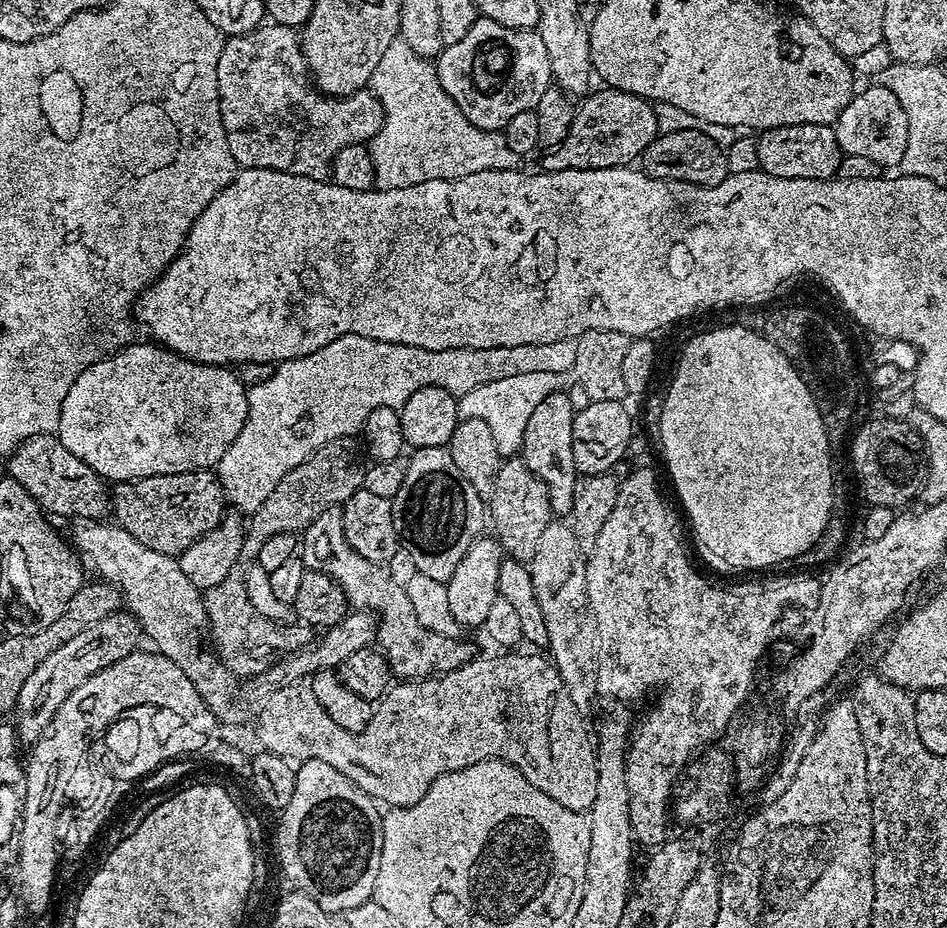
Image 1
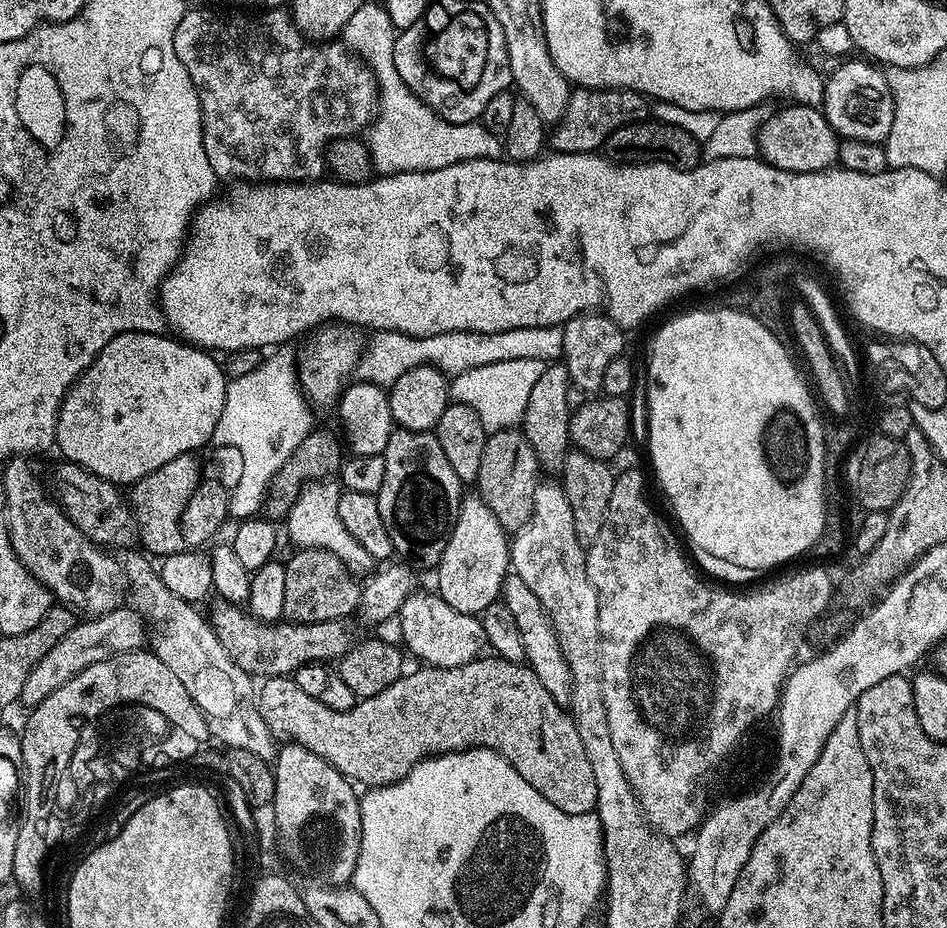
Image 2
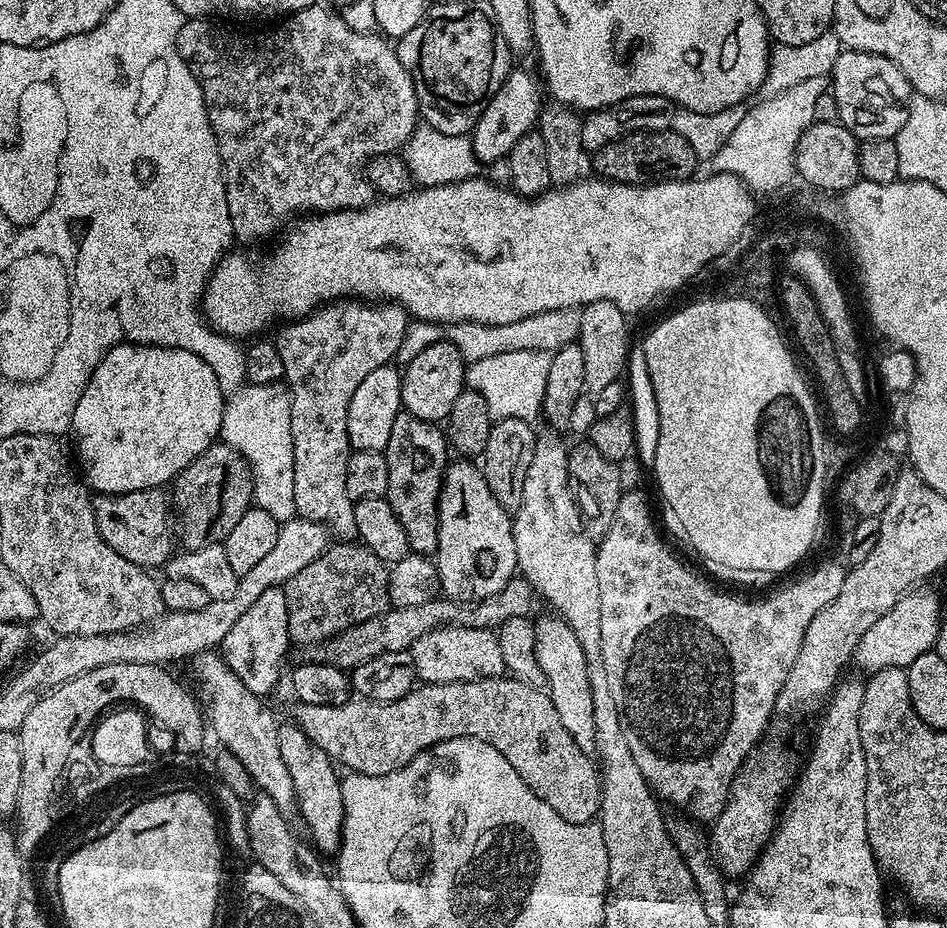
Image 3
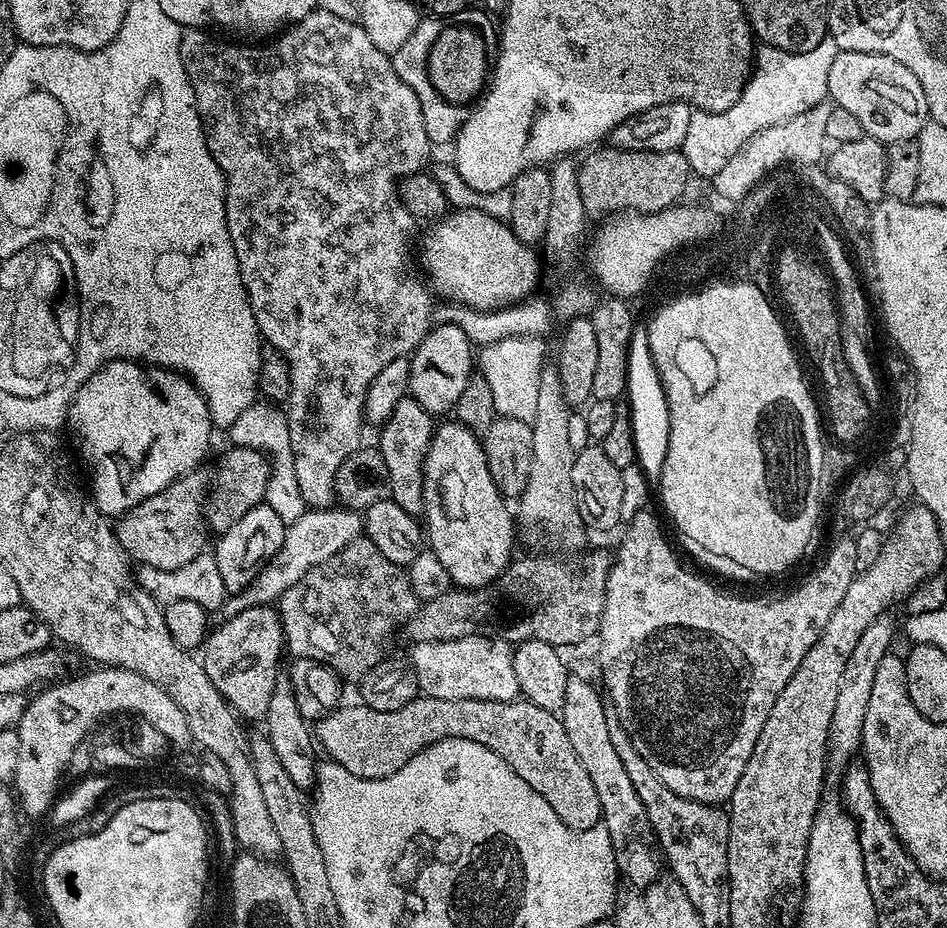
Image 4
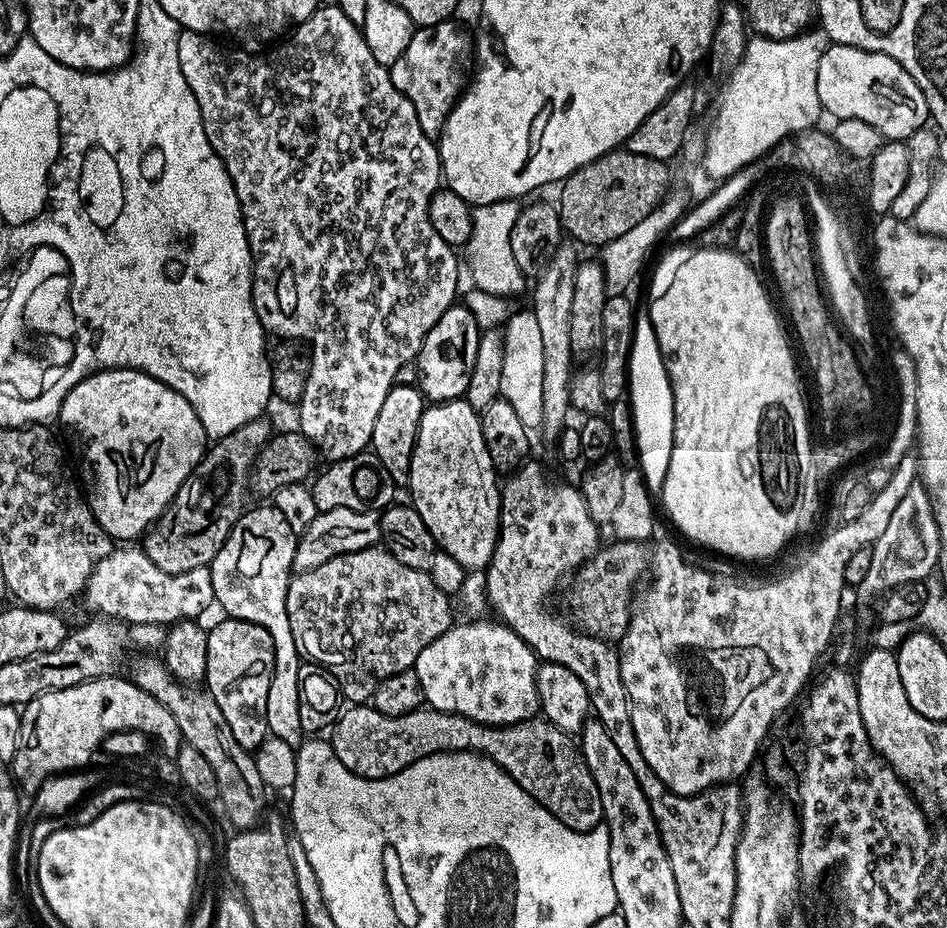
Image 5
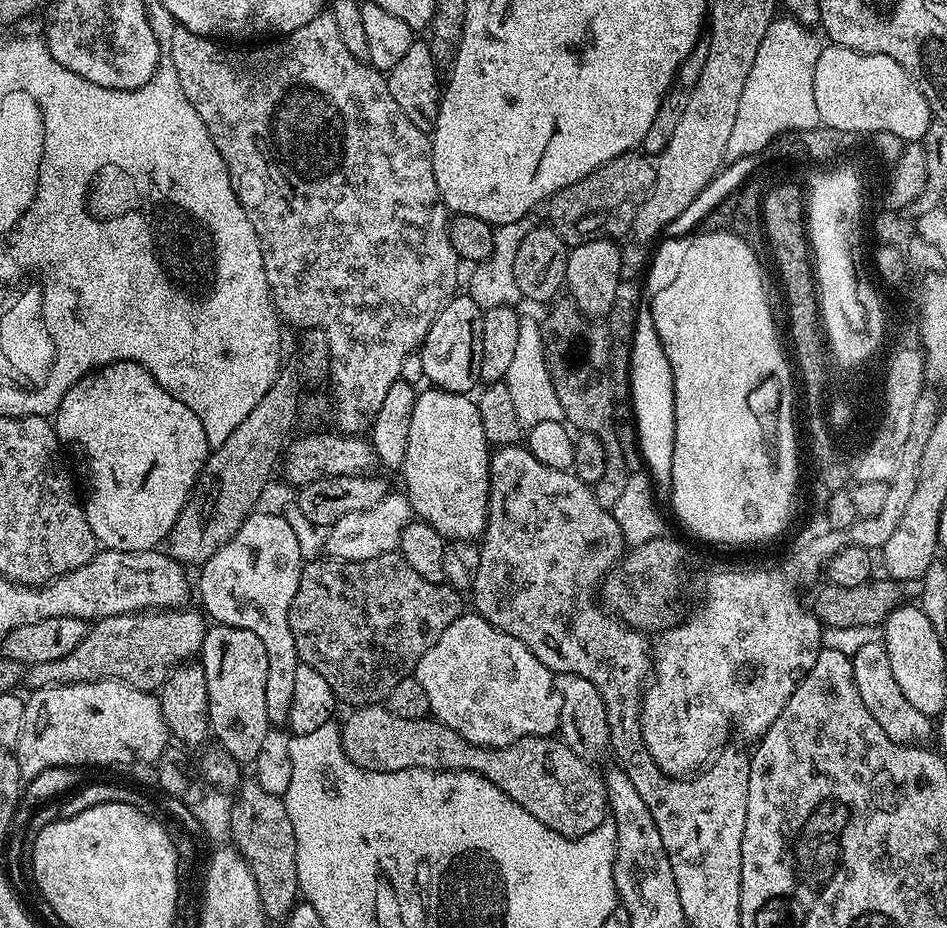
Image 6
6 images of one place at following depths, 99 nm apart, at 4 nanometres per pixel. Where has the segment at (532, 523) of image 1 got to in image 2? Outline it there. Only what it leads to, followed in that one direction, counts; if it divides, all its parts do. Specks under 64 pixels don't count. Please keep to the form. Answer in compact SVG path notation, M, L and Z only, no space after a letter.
M519 427L506 428L502 432L489 435L484 447L480 474L474 484L475 487L480 487L480 499L494 514L494 518L498 518L505 532L515 534L530 522L536 490L542 480L540 472L542 473L542 465L536 459L536 452Z

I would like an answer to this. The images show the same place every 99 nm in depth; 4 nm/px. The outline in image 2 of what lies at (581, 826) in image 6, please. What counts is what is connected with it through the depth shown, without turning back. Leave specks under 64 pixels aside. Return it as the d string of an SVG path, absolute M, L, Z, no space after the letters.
M488 654L483 658L472 660L469 664L453 668L420 666L417 669L417 672L410 673L411 671L409 671L407 674L401 675L400 679L383 688L378 694L357 699L356 705L350 710L330 710L330 706L322 706L322 702L317 702L314 698L310 698L310 694L302 691L292 676L269 676L258 688L260 713L262 718L266 718L266 726L272 731L272 735L277 741L291 742L318 754L318 758L330 762L330 766L334 766L343 776L348 777L357 785L364 784L363 786L382 788L386 784L396 784L403 776L410 774L410 770L415 764L430 756L441 756L444 752L463 752L466 748L493 748L498 755L506 758L506 762L510 762L510 766L514 766L514 770L518 770L518 774L522 774L522 778L526 778L526 782L530 782L530 786L534 786L534 790L538 790L538 794L542 794L542 798L546 798L546 802L554 802L554 806L558 806L558 810L566 810L566 814L586 814L595 809L598 786L594 780L594 770L590 768L590 758L586 758L586 746L582 742L582 738L578 738L575 719L565 711L562 705L554 702L554 698L550 696L550 690L546 690L546 686L542 686L542 682L538 680L538 674L534 674L527 663L515 664L509 660L502 660L495 654Z

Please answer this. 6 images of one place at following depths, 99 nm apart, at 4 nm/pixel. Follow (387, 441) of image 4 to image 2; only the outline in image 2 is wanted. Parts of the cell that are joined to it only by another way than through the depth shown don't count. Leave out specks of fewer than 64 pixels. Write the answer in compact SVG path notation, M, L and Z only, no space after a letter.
M397 427L390 434L385 453L387 483L400 484L396 501L392 504L392 516L390 512L388 520L388 533L392 536L395 551L409 556L404 558L413 565L435 569L452 536L456 515L460 512L462 482L458 474L454 474L454 466L446 462L446 454L442 454L442 446L432 432Z

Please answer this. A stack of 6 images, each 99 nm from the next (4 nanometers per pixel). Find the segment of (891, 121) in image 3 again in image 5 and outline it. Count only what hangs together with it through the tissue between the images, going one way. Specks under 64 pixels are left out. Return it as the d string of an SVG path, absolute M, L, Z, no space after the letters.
M829 43L818 65L817 88L821 106L828 116L868 122L888 140L907 141L910 134L925 127L930 120L926 98L922 90L918 90L918 82L886 54Z

